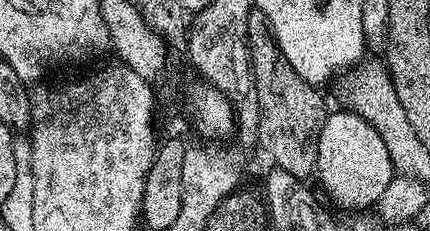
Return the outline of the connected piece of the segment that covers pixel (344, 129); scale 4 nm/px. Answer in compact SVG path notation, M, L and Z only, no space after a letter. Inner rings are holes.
M349 109L341 110L331 110L320 129L316 179L322 182L332 202L353 213L362 213L377 205L396 172L384 146L384 137L364 117Z

